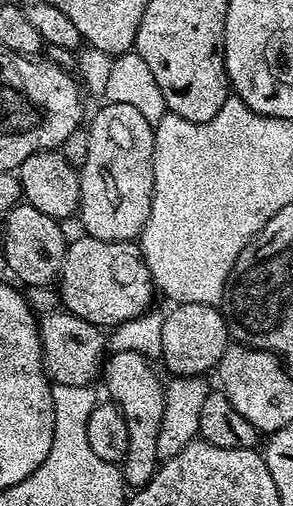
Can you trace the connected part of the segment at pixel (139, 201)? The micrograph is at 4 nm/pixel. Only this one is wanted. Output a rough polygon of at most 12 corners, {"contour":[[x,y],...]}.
{"contour":[[102,103],[86,131],[78,221],[135,241],[154,194],[154,126]]}

